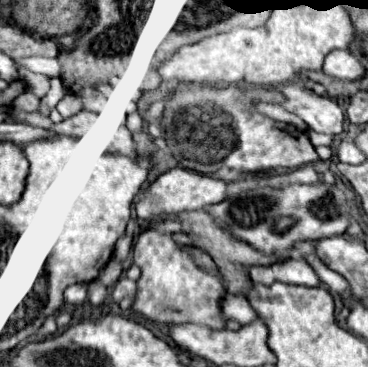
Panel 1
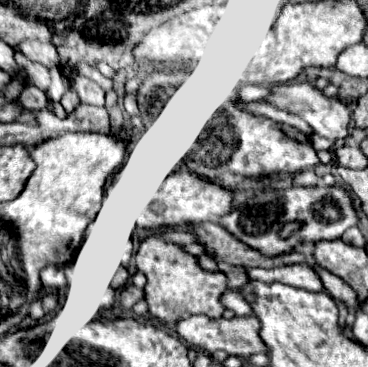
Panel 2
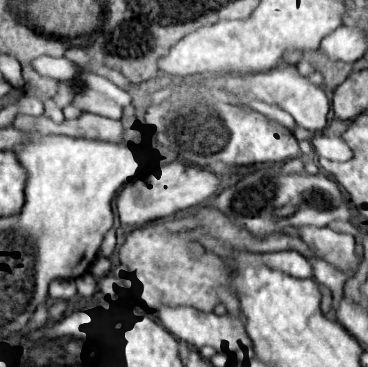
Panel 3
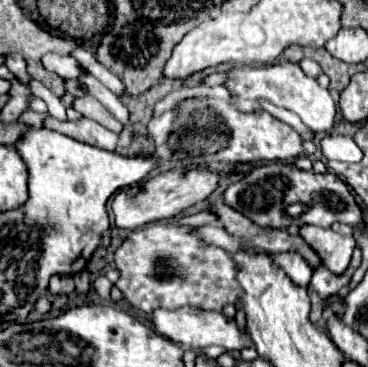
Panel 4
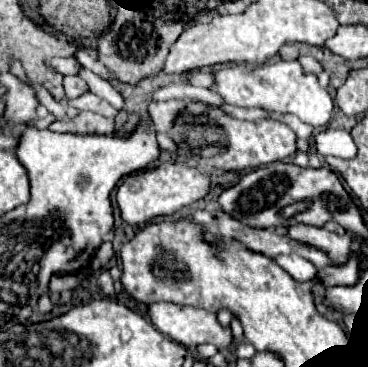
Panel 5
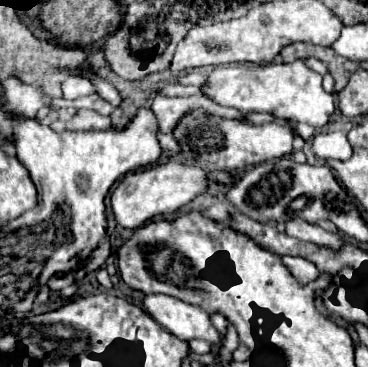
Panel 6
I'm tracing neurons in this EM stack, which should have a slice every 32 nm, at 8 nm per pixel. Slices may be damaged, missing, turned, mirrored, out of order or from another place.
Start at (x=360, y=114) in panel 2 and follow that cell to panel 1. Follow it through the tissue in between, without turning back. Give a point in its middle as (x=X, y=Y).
(x=366, y=106)

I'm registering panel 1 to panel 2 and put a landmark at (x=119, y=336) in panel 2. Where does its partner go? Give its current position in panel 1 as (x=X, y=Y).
(x=103, y=332)

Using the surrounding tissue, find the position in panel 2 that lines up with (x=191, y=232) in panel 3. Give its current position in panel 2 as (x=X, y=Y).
(x=204, y=246)

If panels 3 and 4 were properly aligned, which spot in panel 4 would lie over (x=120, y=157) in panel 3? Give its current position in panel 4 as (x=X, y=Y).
(x=116, y=167)

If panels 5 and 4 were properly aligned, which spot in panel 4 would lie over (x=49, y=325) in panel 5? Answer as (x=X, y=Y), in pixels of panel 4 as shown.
(x=47, y=322)

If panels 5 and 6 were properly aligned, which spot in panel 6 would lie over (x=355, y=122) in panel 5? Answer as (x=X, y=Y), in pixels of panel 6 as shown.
(x=355, y=124)

